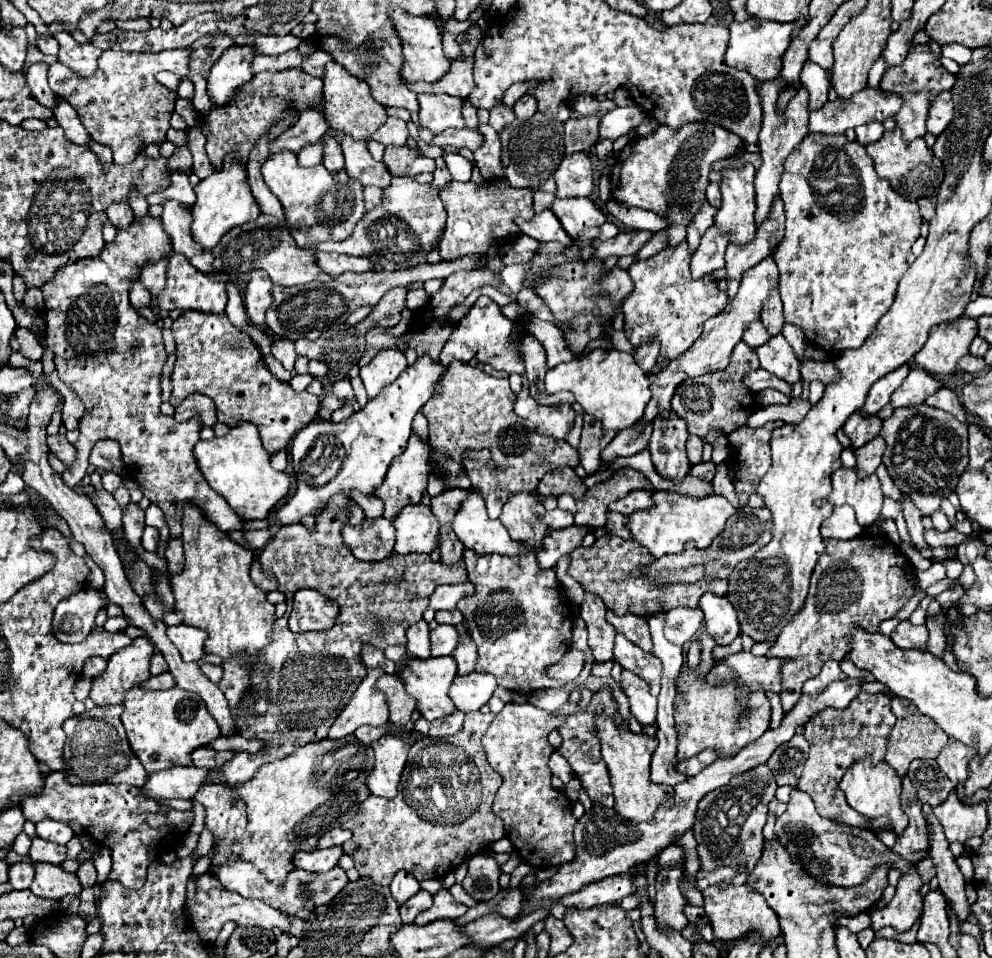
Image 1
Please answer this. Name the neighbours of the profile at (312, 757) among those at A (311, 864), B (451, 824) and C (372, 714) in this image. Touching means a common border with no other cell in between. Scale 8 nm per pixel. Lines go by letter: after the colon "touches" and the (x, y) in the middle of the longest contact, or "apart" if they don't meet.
A: touches (300, 851)
B: touches (357, 810)
C: touches (334, 739)

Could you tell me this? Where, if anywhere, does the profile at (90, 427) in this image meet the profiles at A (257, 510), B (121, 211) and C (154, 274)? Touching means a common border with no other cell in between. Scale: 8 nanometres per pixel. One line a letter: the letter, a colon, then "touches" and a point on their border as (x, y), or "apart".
A: touches (213, 488)
B: touches (128, 227)
C: touches (150, 262)

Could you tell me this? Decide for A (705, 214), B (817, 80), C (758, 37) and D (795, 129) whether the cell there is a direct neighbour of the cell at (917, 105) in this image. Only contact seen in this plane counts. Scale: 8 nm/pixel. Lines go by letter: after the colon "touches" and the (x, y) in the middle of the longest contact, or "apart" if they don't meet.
A: apart
B: apart
C: apart
D: apart

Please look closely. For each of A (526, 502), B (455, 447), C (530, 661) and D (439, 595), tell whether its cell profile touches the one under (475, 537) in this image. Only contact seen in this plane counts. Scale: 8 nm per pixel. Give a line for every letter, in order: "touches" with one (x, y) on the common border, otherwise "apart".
A: touches (511, 536)
B: touches (485, 502)
C: touches (496, 553)
D: apart

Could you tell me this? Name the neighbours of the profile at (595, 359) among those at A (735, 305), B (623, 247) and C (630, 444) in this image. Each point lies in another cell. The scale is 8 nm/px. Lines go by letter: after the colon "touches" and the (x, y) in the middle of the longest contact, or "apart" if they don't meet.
A: touches (648, 401)
B: apart
C: touches (625, 428)

